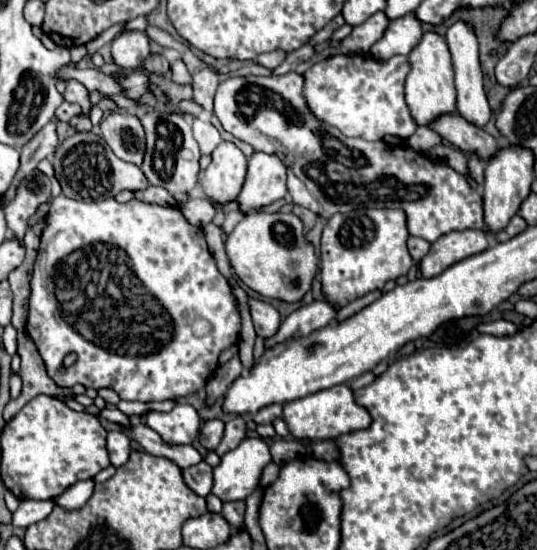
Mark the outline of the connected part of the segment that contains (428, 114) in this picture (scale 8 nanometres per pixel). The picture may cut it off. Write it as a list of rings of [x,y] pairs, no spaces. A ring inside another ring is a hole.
[[[435,32],[423,34],[421,44],[407,56],[411,72],[405,80],[405,102],[413,120],[419,126],[429,126],[429,120],[437,120],[441,112],[455,112],[455,84],[453,84],[453,66],[447,42]]]

